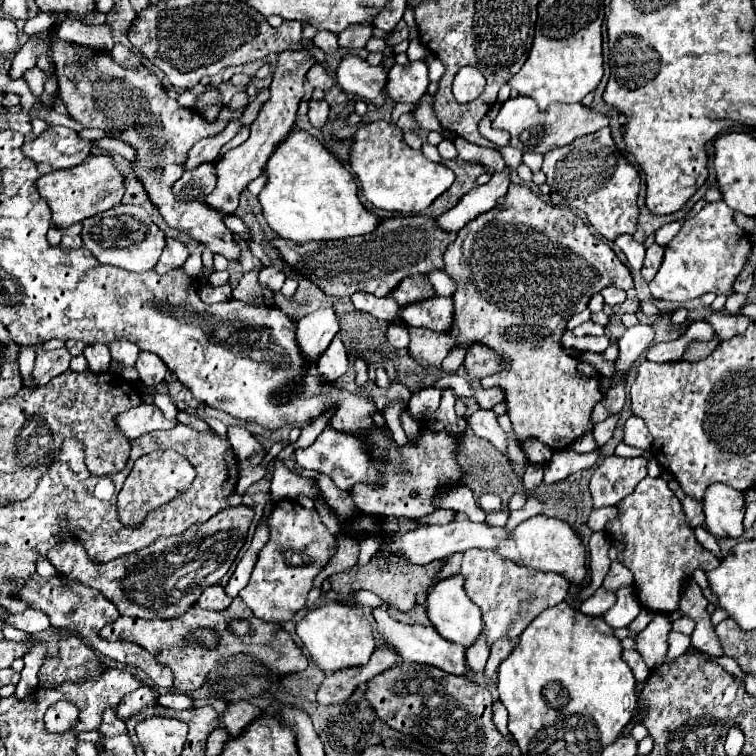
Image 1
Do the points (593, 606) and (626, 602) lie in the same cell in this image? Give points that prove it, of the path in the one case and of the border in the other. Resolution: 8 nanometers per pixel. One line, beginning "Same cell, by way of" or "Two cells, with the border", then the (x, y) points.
Two cells, with the border (603, 617), (607, 613), (607, 610), (609, 610), (609, 608), (612, 608), (615, 605), (617, 595), (616, 592)

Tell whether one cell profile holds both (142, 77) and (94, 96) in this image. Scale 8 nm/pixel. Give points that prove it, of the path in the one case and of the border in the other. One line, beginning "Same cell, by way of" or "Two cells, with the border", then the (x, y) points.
Same cell, by way of (118, 86)

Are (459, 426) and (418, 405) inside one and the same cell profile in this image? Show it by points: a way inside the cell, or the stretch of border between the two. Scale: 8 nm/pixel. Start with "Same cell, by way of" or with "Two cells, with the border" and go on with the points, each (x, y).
Two cells, with the border (421, 420), (423, 417), (433, 414), (439, 408), (441, 398), (443, 398), (443, 390)

